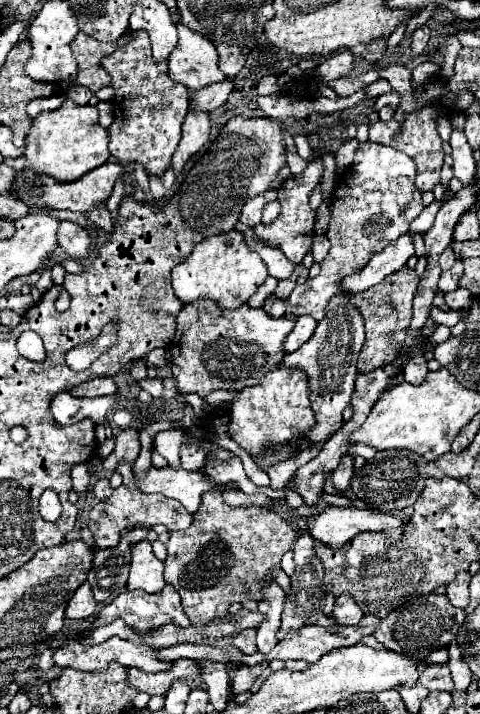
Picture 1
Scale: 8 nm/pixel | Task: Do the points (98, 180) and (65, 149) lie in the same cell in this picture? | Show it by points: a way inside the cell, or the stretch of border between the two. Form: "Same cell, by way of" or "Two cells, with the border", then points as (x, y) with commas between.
Two cells, with the border (58, 180), (63, 183), (80, 180), (81, 177), (92, 172), (93, 169), (100, 168), (101, 165), (111, 160)

